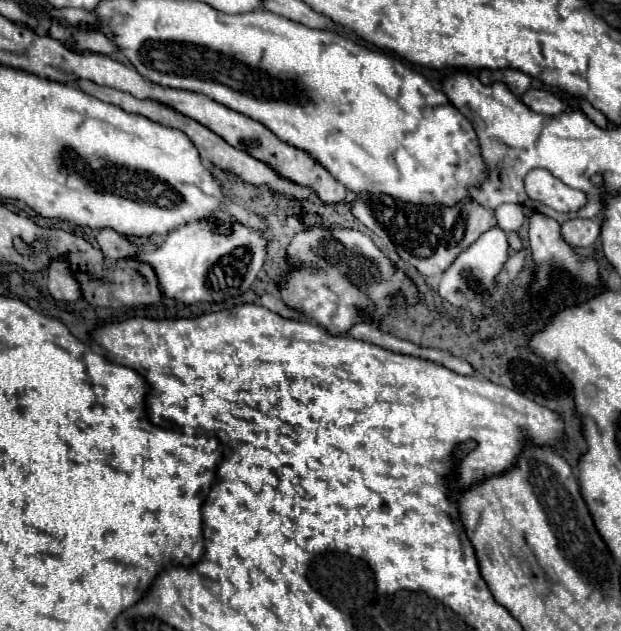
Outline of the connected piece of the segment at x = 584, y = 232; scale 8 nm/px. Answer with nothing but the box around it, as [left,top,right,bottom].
[560,218,600,248]

